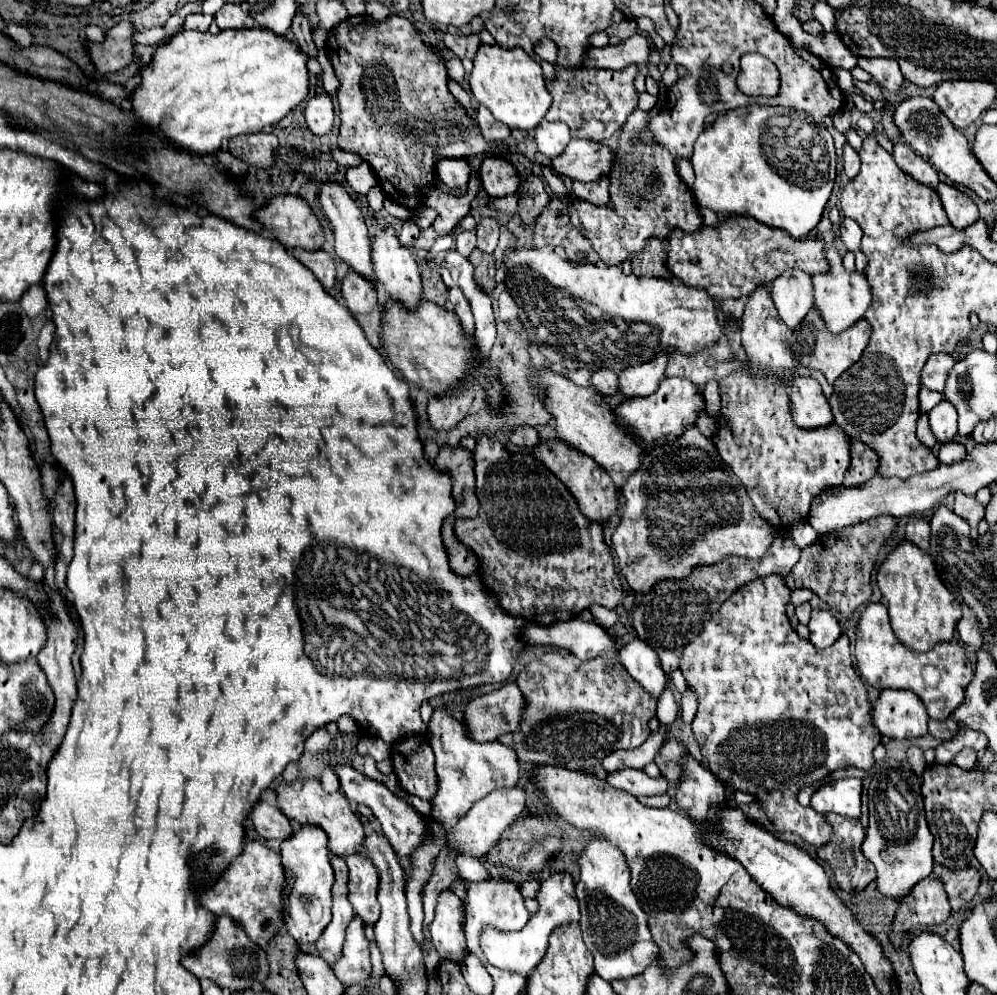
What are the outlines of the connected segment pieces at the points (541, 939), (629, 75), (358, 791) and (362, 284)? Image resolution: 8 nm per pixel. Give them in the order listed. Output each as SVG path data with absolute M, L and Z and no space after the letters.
M559 872L549 876L537 896L535 896L539 908L537 914L531 916L531 920L527 922L527 926L519 932L499 932L493 928L487 928L481 936L481 948L485 952L485 958L489 960L489 964L493 964L495 968L501 970L511 970L517 972L525 978L529 978L529 974L535 970L535 966L543 960L547 946L549 946L549 936L563 924L575 924L579 922L579 904L577 904L577 896L575 896L575 882L571 878L571 874L567 872Z
M627 66L623 70L595 70L595 68L579 68L579 70L563 70L557 68L557 78L547 82L547 90L553 96L551 108L545 114L545 120L561 120L571 128L573 138L585 138L593 142L601 142L611 138L621 130L627 116L637 108L637 90L633 86L637 68Z
M339 764L335 766L335 774L341 782L341 790L343 794L347 796L349 802L355 802L355 804L365 804L373 810L375 818L381 822L383 826L383 834L387 836L387 840L391 842L391 846L395 848L397 856L401 858L401 862L405 864L405 860L409 858L409 854L423 842L423 838L427 836L429 832L429 820L425 820L419 812L413 810L413 806L409 806L405 800L397 798L383 782L377 782L361 772L357 772L353 766L349 764Z
M349 270L349 274L343 280L341 292L353 316L371 316L375 312L375 302L377 302L375 288L371 282L361 278L357 272Z

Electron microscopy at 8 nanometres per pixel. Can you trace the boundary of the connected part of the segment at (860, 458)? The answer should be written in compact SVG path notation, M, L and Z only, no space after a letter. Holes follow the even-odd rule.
M853 440L853 452L851 452L851 466L845 474L845 486L855 486L863 484L865 480L871 480L877 474L879 468L879 456L869 454L869 446L863 446L861 442ZM865 450L867 454L861 454Z

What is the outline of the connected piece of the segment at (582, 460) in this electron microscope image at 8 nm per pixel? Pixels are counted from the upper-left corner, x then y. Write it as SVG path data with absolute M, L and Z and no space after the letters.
M559 440L541 442L539 446L535 446L533 456L537 460L541 460L541 464L545 464L565 486L569 486L569 492L573 492L573 498L577 500L577 504L581 508L581 514L585 514L587 520L603 524L609 518L617 516L617 508L619 508L617 494L619 494L619 488L613 484L611 476L601 466L595 464L593 458L577 452L575 448L567 446L565 442L559 442Z

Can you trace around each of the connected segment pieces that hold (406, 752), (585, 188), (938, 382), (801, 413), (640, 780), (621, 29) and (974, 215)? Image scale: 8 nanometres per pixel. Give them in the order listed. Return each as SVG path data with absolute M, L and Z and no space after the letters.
M407 736L391 746L393 772L407 794L431 802L437 794L435 756L427 736Z
M601 176L595 182L573 182L573 194L591 204L607 204L609 202L609 180Z
M933 354L923 368L921 384L927 386L929 390L937 390L939 394L943 394L945 382L947 382L947 376L949 376L953 364L955 364L955 360L949 354Z
M797 376L791 382L791 414L799 428L815 430L833 422L831 408L817 380Z
M621 770L607 774L607 782L613 788L625 790L633 796L655 796L655 794L665 794L667 792L667 780L663 776L659 778L649 778L643 770Z
M625 18L621 24L613 24L613 26L611 26L611 32L613 32L615 36L619 36L621 40L625 40L625 38L637 34L637 22Z
M941 182L937 186L937 194L939 194L941 202L943 202L943 208L945 208L947 218L949 218L953 228L963 230L963 228L967 228L969 224L973 224L979 218L975 202L965 192Z

